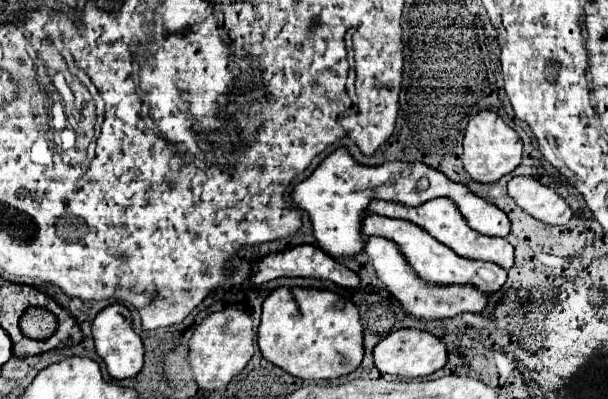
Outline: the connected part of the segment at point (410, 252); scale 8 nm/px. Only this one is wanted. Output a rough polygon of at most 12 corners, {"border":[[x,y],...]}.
{"border":[[370,213],[364,235],[402,245],[408,263],[436,285],[494,293],[506,271],[462,259],[404,219]]}

